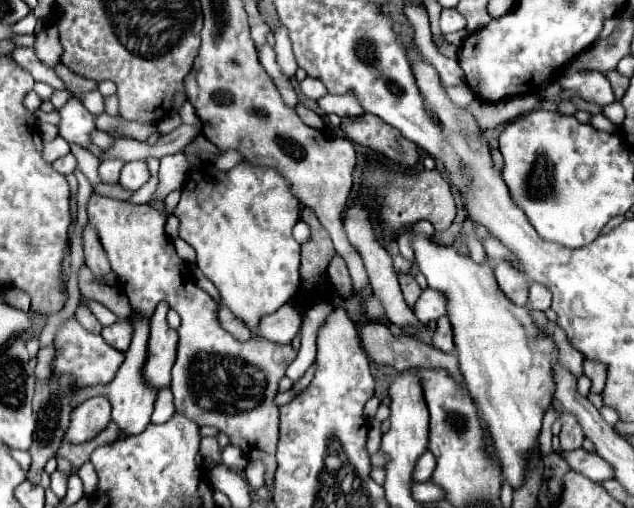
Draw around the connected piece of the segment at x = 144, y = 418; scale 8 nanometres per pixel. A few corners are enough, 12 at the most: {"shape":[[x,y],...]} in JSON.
{"shape":[[148,318],[132,320],[134,338],[110,384],[82,388],[72,410],[96,395],[112,402],[124,436],[140,434],[156,392],[144,384]]}

